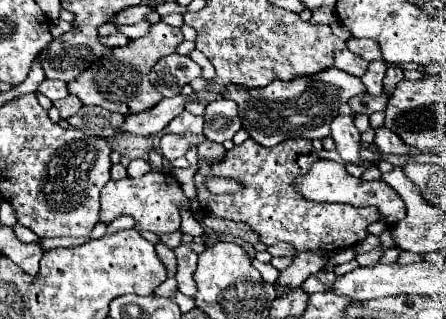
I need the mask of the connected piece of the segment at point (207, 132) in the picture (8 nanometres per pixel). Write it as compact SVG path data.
M216 100L204 112L204 136L214 142L232 138L242 124L238 122L238 106L232 100Z

